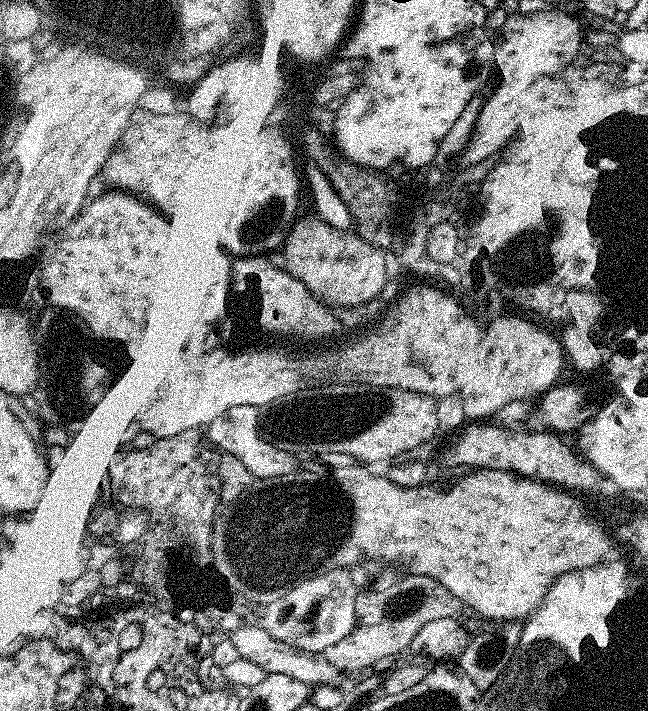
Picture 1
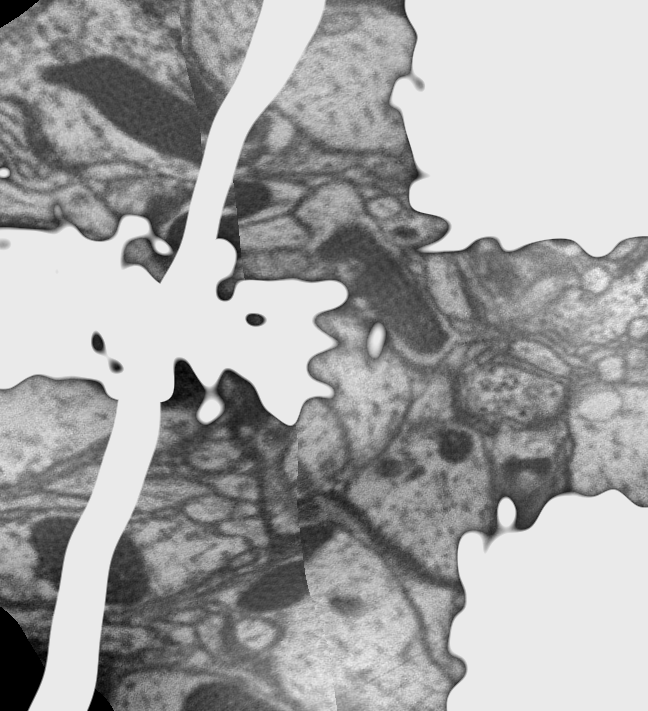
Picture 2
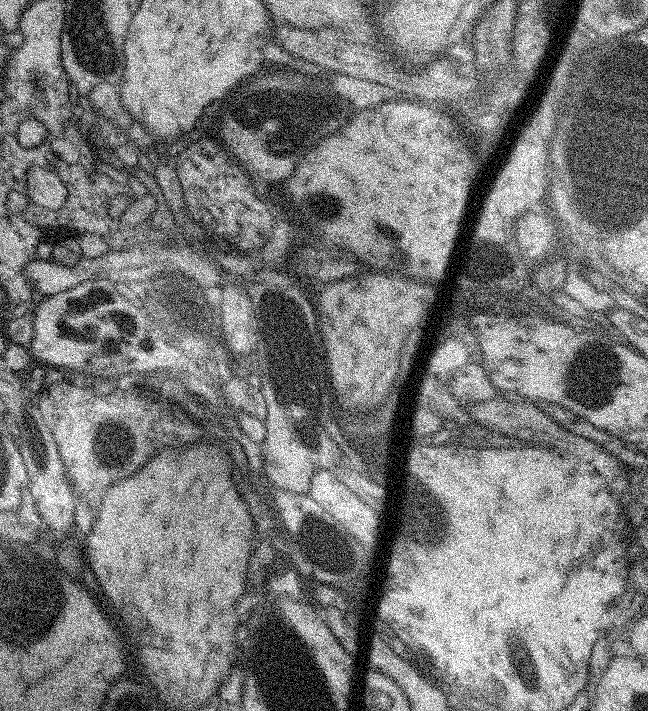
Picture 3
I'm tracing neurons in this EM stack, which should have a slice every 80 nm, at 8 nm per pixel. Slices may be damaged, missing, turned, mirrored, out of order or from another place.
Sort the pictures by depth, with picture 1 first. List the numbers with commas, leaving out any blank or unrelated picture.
1, 3, 2

